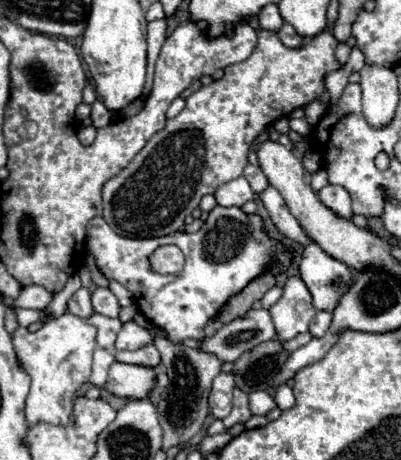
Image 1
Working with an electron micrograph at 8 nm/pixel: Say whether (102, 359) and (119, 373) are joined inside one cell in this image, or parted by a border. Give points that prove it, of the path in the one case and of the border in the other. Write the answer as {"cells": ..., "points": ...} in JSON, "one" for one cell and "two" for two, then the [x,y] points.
{"cells":"two","points":[[103,386],[105,384],[105,381],[107,380],[108,370],[115,361]]}

